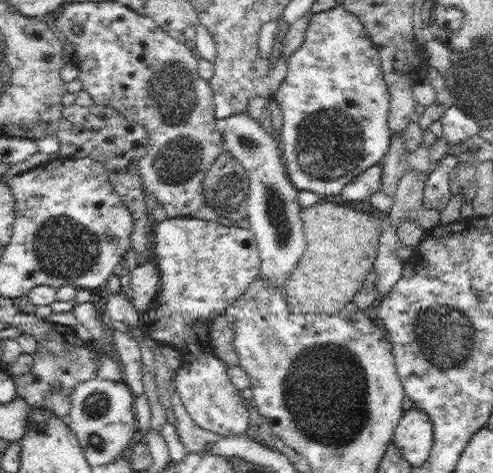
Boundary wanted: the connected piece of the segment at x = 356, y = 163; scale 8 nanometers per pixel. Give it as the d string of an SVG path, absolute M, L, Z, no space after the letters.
M336 5L330 10L313 13L310 22L308 22L304 42L295 53L288 57L286 64L285 80L276 90L276 93L272 95L284 117L284 124L282 124L282 129L277 133L277 137L280 141L280 154L285 162L286 172L292 184L298 190L309 190L310 192L316 192L320 196L341 194L344 186L352 182L360 173L372 165L379 164L380 160L388 153L391 144L392 133L390 127L388 127L390 93L382 75L380 52L368 34L366 34L360 18L347 11L343 5Z

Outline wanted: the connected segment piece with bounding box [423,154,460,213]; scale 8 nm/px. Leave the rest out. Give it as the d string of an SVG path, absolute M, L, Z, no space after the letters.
M446 154L438 161L436 169L426 180L423 203L431 212L440 213L452 196L450 190L450 172L460 164L454 154Z

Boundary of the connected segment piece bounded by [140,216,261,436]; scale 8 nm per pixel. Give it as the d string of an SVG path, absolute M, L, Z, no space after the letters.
M160 216L154 231L154 258L160 271L160 289L156 302L140 318L146 336L161 344L174 345L182 354L183 365L174 375L175 390L192 420L200 428L224 436L245 433L250 426L247 406L241 390L238 390L228 374L228 366L213 354L210 346L212 318L223 314L236 302L252 281L260 274L259 256L254 232L243 224L224 226L217 221L204 221L195 217L166 218Z

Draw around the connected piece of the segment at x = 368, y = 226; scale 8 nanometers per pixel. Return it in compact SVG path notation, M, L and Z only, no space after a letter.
M318 201L314 206L301 208L301 220L307 245L296 269L286 279L284 291L288 309L293 313L337 315L343 312L345 304L352 302L354 295L362 288L366 275L374 266L382 234L381 222L368 212L328 201L324 203Z

